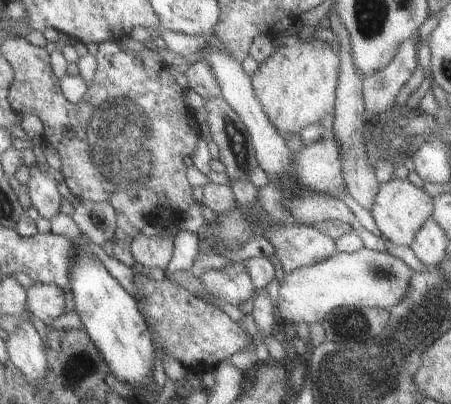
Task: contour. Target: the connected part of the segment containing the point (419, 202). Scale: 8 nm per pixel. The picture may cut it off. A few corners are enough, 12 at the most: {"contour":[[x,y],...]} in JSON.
{"contour":[[407,178],[379,185],[369,210],[386,240],[411,246],[433,197]]}

